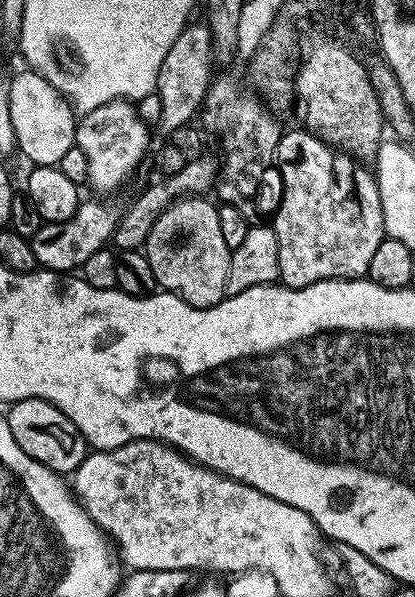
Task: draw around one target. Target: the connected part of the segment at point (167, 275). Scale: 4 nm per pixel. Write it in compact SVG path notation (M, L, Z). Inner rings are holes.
M186 196L170 202L163 216L155 220L143 247L158 287L200 310L211 308L226 298L231 253L219 228L217 206L209 200L205 196Z

